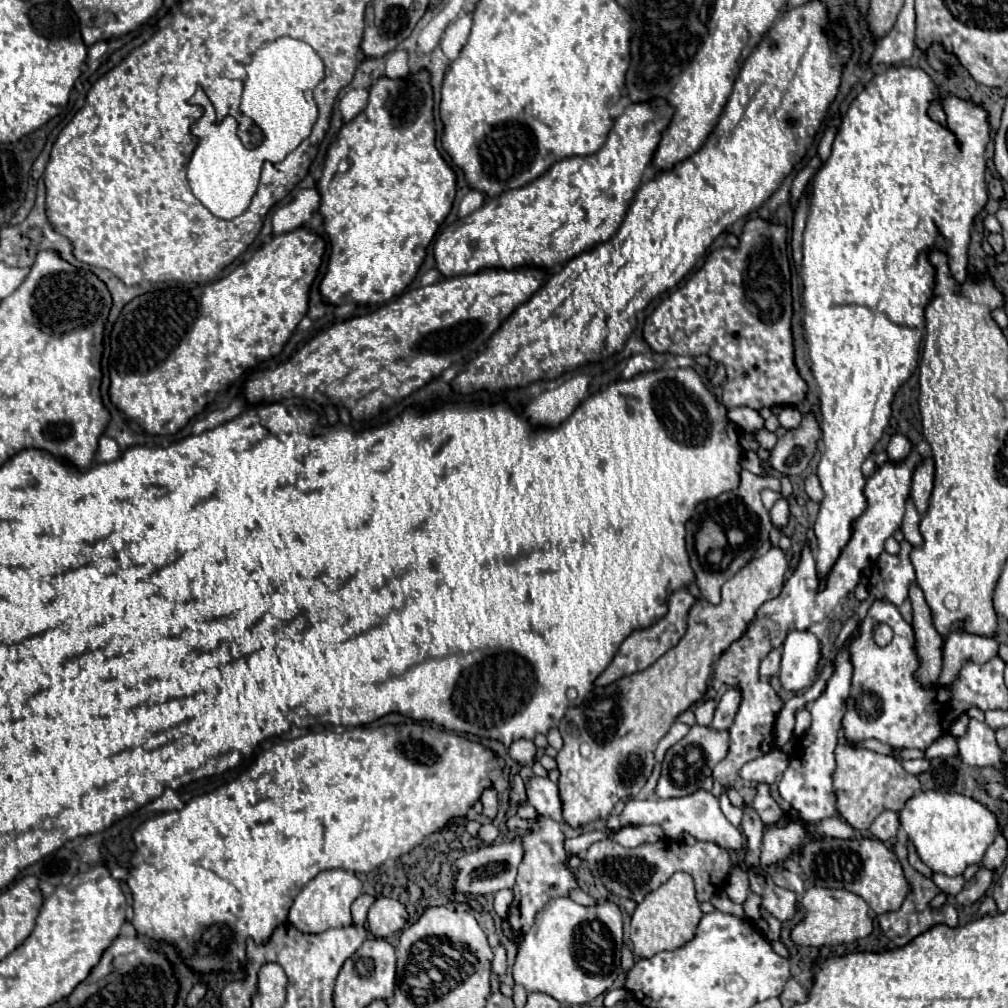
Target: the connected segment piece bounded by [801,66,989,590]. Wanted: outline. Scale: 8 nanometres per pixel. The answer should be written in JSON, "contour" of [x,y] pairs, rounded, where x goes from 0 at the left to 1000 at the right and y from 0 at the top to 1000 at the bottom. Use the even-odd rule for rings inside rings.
{"contour":[[[882,67],[876,73],[870,73],[862,85],[844,101],[836,123],[830,131],[830,139],[826,141],[826,149],[822,159],[813,167],[807,175],[807,196],[803,204],[803,214],[801,214],[801,224],[797,230],[797,262],[795,262],[795,278],[797,278],[797,325],[799,325],[799,339],[805,351],[807,359],[807,373],[813,383],[813,397],[814,397],[814,413],[816,413],[816,438],[818,438],[818,448],[813,458],[813,476],[814,484],[818,488],[818,494],[813,504],[813,512],[809,516],[809,532],[811,532],[811,569],[813,569],[813,585],[818,583],[820,571],[834,552],[836,544],[844,536],[846,530],[846,520],[854,508],[860,504],[858,496],[858,472],[854,468],[856,458],[864,452],[866,442],[872,438],[876,433],[878,423],[882,421],[884,415],[884,399],[890,391],[890,387],[896,383],[896,379],[902,377],[906,367],[910,365],[912,357],[912,345],[918,329],[918,304],[922,302],[926,294],[926,282],[928,282],[928,266],[922,262],[922,250],[924,248],[938,248],[945,274],[949,280],[955,280],[959,276],[959,244],[961,244],[961,228],[965,222],[965,216],[973,210],[973,206],[979,200],[979,185],[977,185],[977,145],[981,141],[981,123],[979,123],[979,111],[963,101],[951,99],[947,95],[939,95],[938,105],[939,105],[939,123],[941,127],[932,125],[920,115],[922,101],[930,97],[930,85],[924,81],[924,77],[914,69],[914,67]]]}

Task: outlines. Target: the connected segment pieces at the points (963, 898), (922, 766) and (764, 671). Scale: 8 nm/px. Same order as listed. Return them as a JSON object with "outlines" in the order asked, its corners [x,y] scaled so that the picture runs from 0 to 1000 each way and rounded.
{"outlines":[[[[973,859],[971,865],[961,875],[957,875],[955,883],[947,889],[947,893],[951,897],[955,897],[955,899],[963,899],[965,895],[969,895],[971,891],[977,889],[977,885],[983,879],[983,875],[985,875],[985,865]]],[[[900,754],[900,756],[896,756],[896,762],[904,768],[914,768],[914,766],[922,764],[922,754]]],[[[769,643],[767,644],[767,647],[761,649],[761,653],[756,655],[754,659],[754,667],[757,671],[767,671],[769,667],[773,667],[775,650],[775,643]]]]}

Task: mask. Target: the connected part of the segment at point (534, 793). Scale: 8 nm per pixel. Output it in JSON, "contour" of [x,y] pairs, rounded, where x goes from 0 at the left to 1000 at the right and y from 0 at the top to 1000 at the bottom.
{"contour":[[[529,770],[521,780],[523,780],[525,798],[531,800],[537,810],[545,810],[555,817],[561,817],[557,806],[557,788],[551,776],[547,776],[545,772]]]}

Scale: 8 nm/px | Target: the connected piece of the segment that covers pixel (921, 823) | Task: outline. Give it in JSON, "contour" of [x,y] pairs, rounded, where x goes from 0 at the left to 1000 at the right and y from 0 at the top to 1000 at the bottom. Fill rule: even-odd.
{"contour":[[[926,784],[902,792],[892,806],[892,815],[912,851],[926,865],[939,869],[951,869],[959,859],[973,857],[977,843],[989,827],[989,812],[977,800],[955,788],[936,788]]]}

